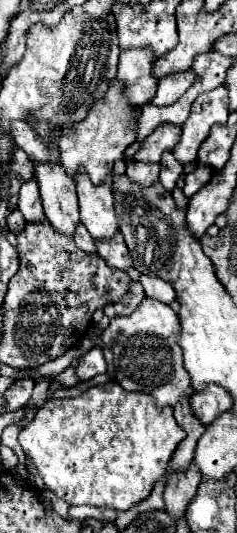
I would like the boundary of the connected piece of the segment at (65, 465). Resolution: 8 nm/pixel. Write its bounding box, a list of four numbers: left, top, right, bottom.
[18,381,184,511]

